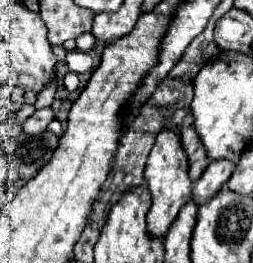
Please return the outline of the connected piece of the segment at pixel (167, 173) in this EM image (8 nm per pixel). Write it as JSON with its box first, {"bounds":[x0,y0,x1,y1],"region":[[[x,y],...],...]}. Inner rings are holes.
{"bounds":[145,131,191,237],"region":[[[161,131],[161,135],[157,135],[155,145],[149,153],[147,159],[147,167],[145,167],[145,181],[149,185],[151,197],[153,197],[153,205],[147,213],[147,231],[153,237],[165,237],[169,225],[173,223],[173,219],[177,217],[179,209],[191,199],[191,179],[189,179],[189,159],[187,153],[183,149],[181,143],[181,135],[175,131]]]}

